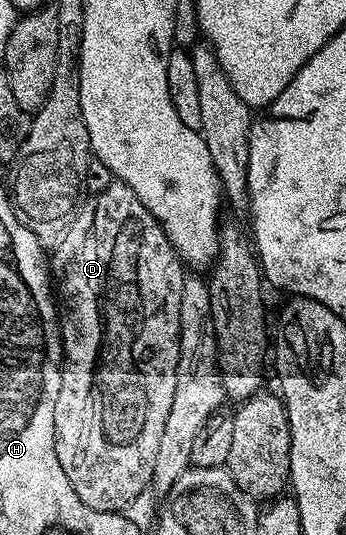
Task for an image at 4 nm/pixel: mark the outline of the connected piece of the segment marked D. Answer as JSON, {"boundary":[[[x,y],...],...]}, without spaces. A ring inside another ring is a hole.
{"boundary":[[[115,179],[109,187],[105,187],[103,193],[88,196],[84,200],[73,223],[65,231],[58,245],[54,246],[53,273],[57,278],[57,293],[61,298],[61,336],[65,358],[61,375],[61,391],[57,391],[57,407],[53,411],[57,459],[61,459],[61,467],[65,475],[69,475],[69,483],[73,483],[73,491],[77,491],[81,503],[102,513],[118,513],[126,510],[127,505],[133,503],[133,499],[137,499],[137,495],[148,492],[153,475],[153,463],[157,459],[161,434],[165,428],[165,418],[169,416],[169,407],[173,407],[173,391],[177,387],[181,287],[185,276],[185,266],[172,247],[171,240],[165,235],[161,223],[147,210],[145,203],[137,199],[133,187]]]}

